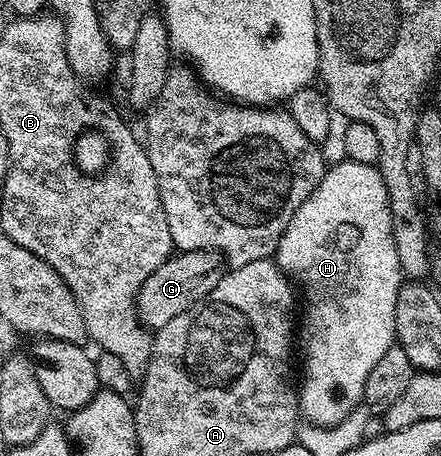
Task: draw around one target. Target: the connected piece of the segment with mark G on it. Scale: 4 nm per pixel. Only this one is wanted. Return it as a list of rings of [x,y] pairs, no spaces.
[[[187,250],[174,253],[164,264],[153,270],[140,286],[137,294],[138,318],[150,329],[161,329],[175,316],[179,316],[179,312],[187,312],[187,308],[208,298],[211,288],[219,284],[222,273],[223,259],[216,250]]]

